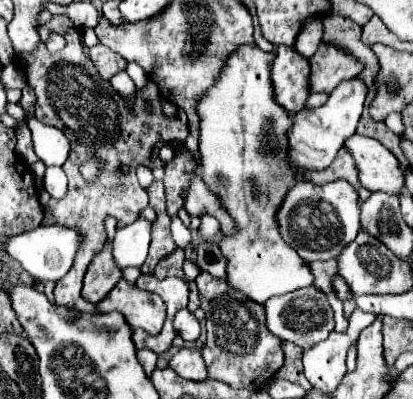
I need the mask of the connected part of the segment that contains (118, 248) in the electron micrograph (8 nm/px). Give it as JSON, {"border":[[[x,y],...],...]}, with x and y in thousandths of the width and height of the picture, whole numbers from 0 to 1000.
{"border":[[[337,544],[327,559],[283,579],[274,599],[274,644],[283,664],[298,669],[341,669],[366,604],[366,554]]]}

